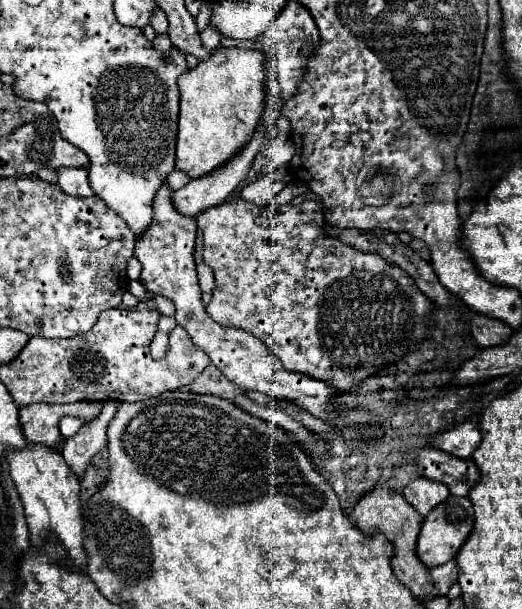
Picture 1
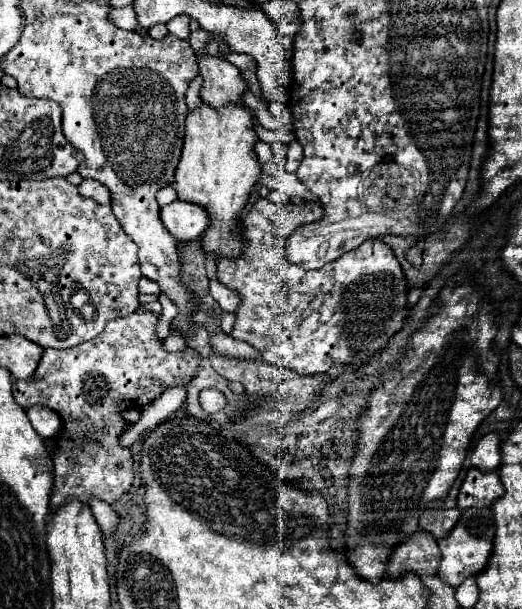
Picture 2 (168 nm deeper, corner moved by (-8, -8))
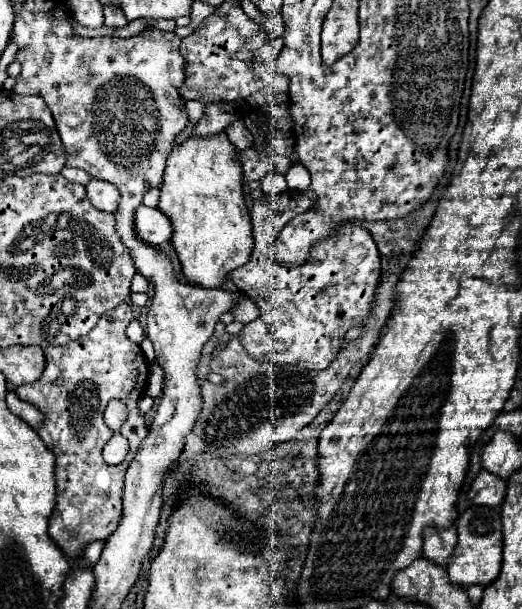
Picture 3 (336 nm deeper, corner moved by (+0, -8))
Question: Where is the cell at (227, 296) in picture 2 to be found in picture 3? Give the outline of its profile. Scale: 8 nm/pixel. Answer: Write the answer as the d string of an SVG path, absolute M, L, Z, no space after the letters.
M243 295L241 301L233 303L231 313L235 315L235 321L239 321L239 323L247 323L247 321L253 321L253 319L257 317L257 307L255 307L255 303L253 303L251 299L247 299L247 297Z

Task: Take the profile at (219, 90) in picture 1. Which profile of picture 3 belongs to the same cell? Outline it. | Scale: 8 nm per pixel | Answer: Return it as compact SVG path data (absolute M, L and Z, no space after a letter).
M215 133L215 137L195 137L189 135L181 145L175 145L165 167L163 185L161 185L161 199L159 209L171 219L173 223L173 247L179 255L183 265L183 275L199 285L199 287L219 287L227 273L245 265L249 261L253 249L253 235L251 235L251 217L247 205L243 201L243 167L239 165L237 147L229 141L227 133Z

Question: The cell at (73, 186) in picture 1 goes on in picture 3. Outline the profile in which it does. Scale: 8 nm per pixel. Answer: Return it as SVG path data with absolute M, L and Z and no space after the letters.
M91 179L85 185L85 189L87 189L87 197L89 197L91 205L95 205L97 209L107 211L107 213L113 213L117 209L119 191L117 191L115 185L101 181L101 179Z

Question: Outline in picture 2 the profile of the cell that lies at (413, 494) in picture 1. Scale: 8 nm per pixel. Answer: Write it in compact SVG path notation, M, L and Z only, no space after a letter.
M427 509L421 515L419 529L431 533L435 539L443 539L453 531L459 515L459 509Z

